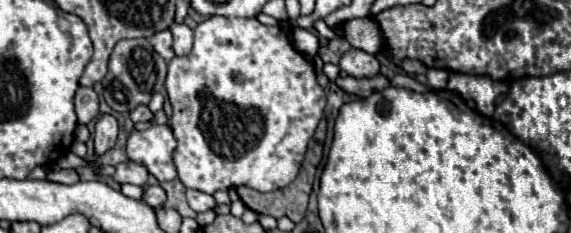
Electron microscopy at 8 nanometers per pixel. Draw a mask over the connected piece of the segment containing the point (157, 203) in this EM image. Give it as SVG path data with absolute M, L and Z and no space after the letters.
M155 184L155 186L145 186L141 200L143 200L147 206L151 206L151 208L161 208L163 202L165 202L165 190L163 190L159 184Z

